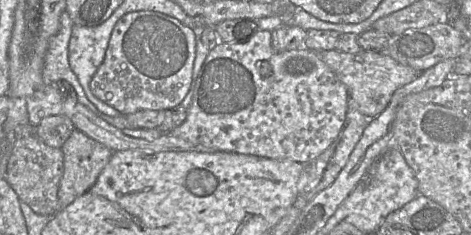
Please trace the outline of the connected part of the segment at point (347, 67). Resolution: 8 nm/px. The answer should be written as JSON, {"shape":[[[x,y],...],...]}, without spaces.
{"shape":[[[339,50],[317,52],[326,65],[347,87],[353,105],[366,117],[376,117],[384,111],[396,89],[410,83],[420,73],[397,62],[385,52],[364,50],[355,54]]]}

